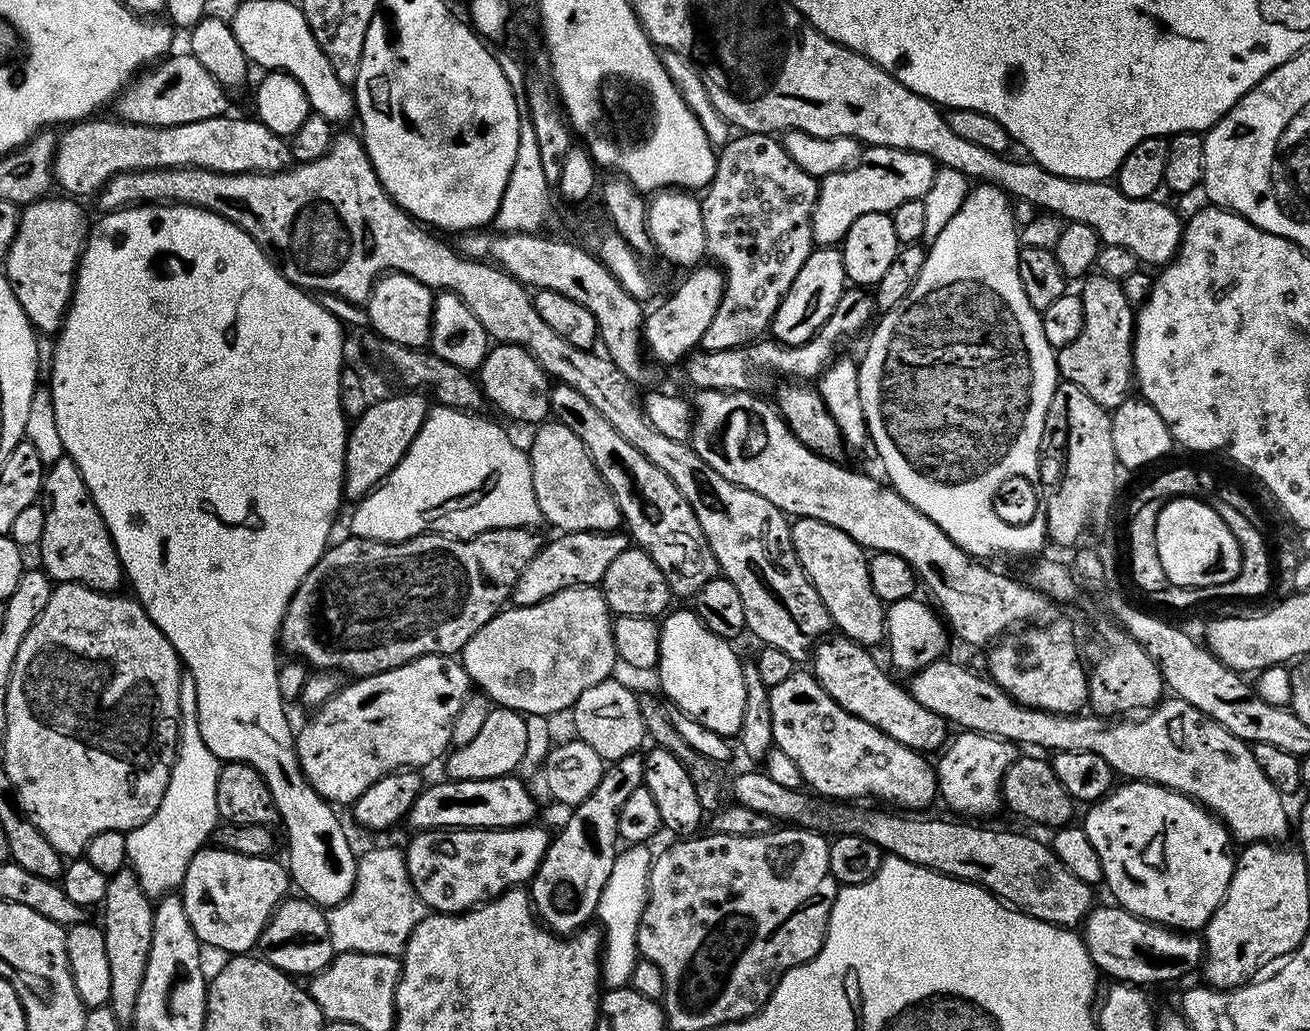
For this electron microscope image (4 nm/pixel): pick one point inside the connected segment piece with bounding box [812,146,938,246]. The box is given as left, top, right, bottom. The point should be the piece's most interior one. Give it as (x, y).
(892, 176)

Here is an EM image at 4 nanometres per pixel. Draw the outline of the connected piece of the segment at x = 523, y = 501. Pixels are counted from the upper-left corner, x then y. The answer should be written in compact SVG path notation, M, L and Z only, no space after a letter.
M433 407L398 466L353 507L356 509L352 512L351 535L387 544L422 536L425 532L468 540L492 528L532 528L541 523L527 451L516 448L515 442L494 421L482 417L456 408Z

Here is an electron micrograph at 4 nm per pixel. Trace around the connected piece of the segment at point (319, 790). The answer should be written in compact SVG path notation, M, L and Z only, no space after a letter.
M419 656L411 660L409 664L398 666L394 670L386 670L373 676L362 676L353 679L351 682L353 684L348 684L345 688L343 685L330 699L325 700L323 704L319 705L315 709L316 717L301 732L299 729L295 733L296 757L300 760L300 768L304 771L304 779L307 780L308 785L319 796L323 796L325 800L336 806L341 806L340 804L344 804L344 806L351 805L353 800L357 800L362 793L370 790L370 786L374 782L378 782L378 778L382 778L386 774L401 770L416 770L421 767L419 764L428 764L431 760L436 759L439 761L449 751L452 743L451 728L454 726L454 720L458 716L458 712L462 710L465 700L470 695L468 675L463 664L460 663L456 656Z

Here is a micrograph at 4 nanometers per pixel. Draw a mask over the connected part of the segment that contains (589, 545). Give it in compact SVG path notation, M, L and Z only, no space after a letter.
M623 531L615 532L566 532L556 534L552 541L541 543L540 548L526 562L518 582L512 588L511 603L517 608L534 606L567 588L590 588L599 585L610 562L630 546Z

